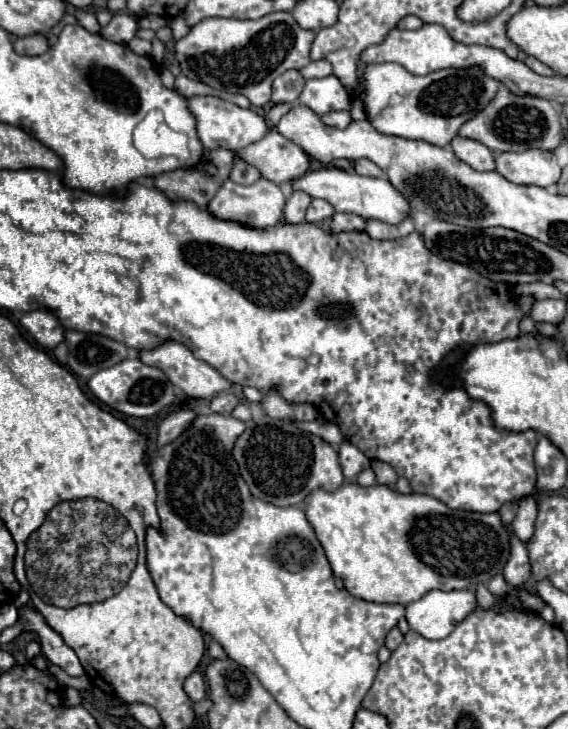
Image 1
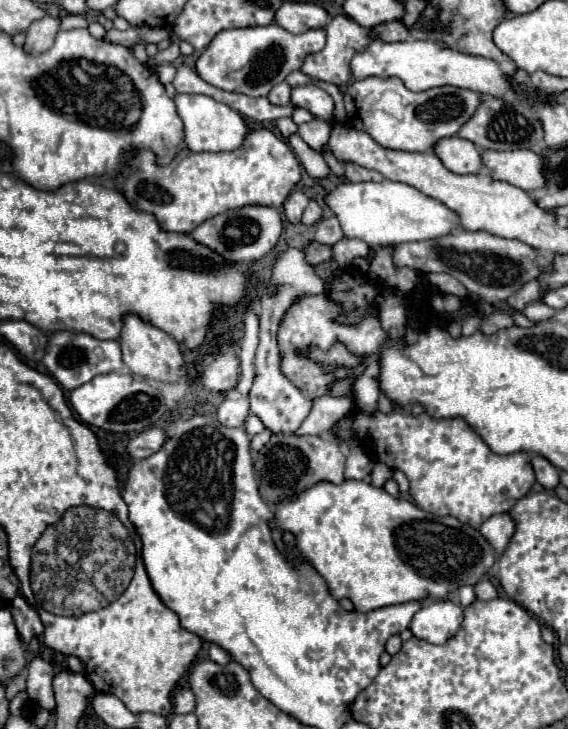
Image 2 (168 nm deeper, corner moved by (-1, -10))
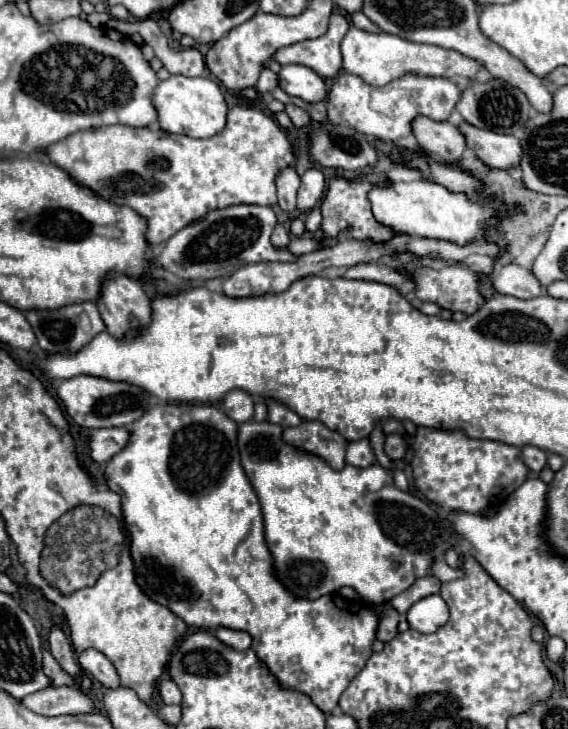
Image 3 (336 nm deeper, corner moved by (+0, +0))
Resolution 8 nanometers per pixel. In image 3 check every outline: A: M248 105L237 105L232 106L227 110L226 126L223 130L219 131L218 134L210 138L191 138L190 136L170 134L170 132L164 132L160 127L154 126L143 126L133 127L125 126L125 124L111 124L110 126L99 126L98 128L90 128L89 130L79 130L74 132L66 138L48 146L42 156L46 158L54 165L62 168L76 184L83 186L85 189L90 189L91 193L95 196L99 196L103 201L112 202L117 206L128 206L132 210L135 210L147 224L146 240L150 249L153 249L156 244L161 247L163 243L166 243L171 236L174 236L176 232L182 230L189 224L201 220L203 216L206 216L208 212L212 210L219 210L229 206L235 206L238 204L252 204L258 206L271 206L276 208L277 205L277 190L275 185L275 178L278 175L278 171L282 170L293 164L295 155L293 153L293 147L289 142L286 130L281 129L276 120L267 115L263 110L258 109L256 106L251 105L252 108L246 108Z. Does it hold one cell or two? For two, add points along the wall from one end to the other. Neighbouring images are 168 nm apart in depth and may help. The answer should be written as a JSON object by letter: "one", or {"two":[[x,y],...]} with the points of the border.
{"A":"one"}

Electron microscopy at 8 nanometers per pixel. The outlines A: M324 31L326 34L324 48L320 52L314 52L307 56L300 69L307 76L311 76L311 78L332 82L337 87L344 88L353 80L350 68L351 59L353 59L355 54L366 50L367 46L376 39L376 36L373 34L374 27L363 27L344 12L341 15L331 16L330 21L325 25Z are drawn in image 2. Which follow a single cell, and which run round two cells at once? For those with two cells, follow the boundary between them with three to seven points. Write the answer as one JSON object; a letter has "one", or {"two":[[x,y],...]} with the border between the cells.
{"A":"one"}

